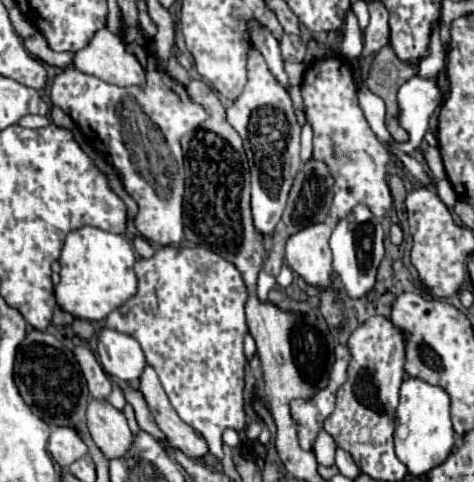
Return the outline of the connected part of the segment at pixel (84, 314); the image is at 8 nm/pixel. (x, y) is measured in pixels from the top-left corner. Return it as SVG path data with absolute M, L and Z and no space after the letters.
M82 227L80 231L72 231L72 233L68 233L68 237L64 241L58 263L60 263L60 283L54 289L56 303L74 317L88 319L88 321L102 321L108 317L110 311L118 309L126 299L130 299L136 293L138 285L136 285L136 275L132 269L134 251L122 235L108 233L98 227Z

